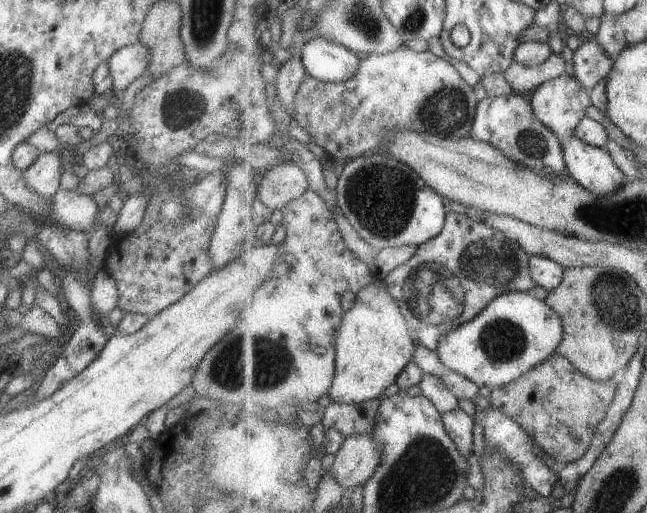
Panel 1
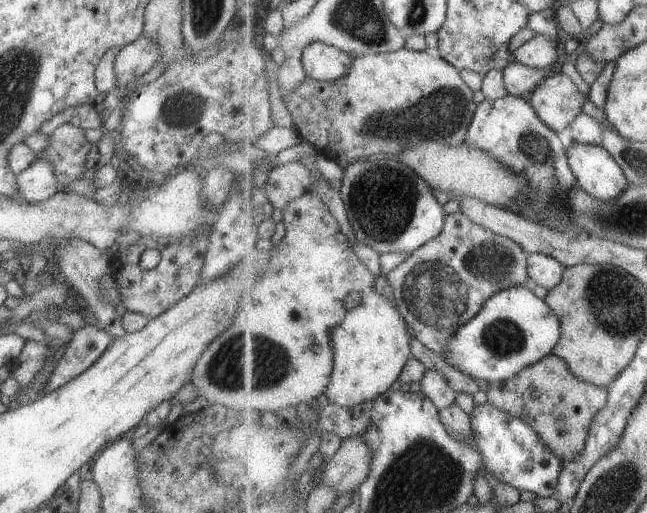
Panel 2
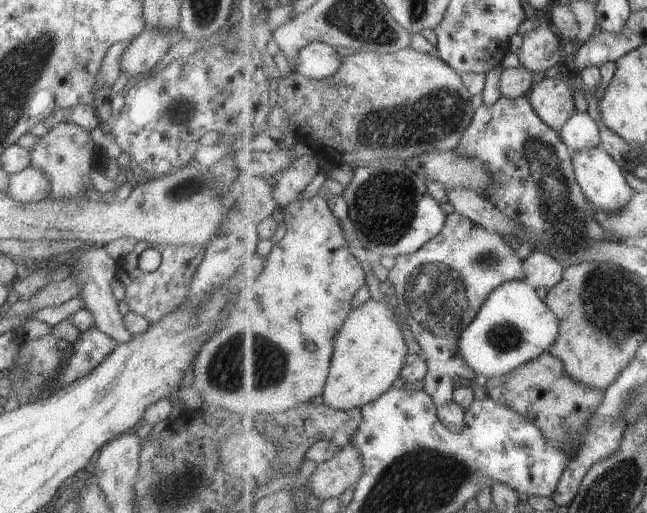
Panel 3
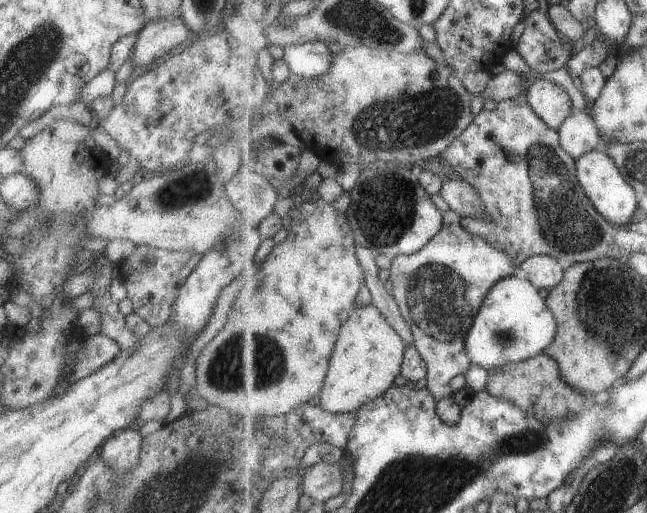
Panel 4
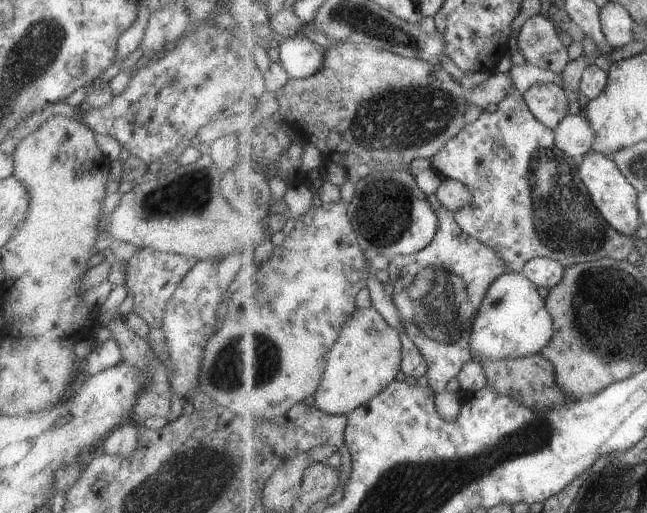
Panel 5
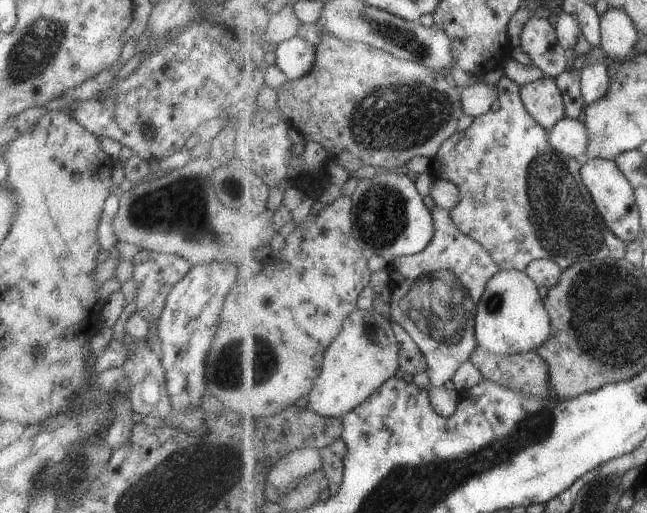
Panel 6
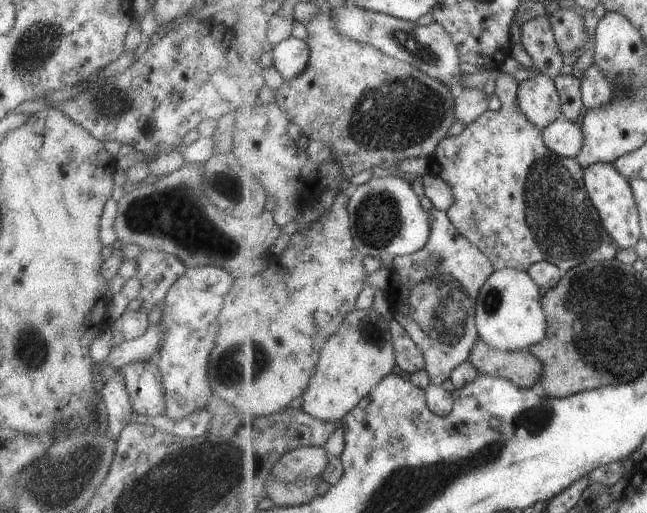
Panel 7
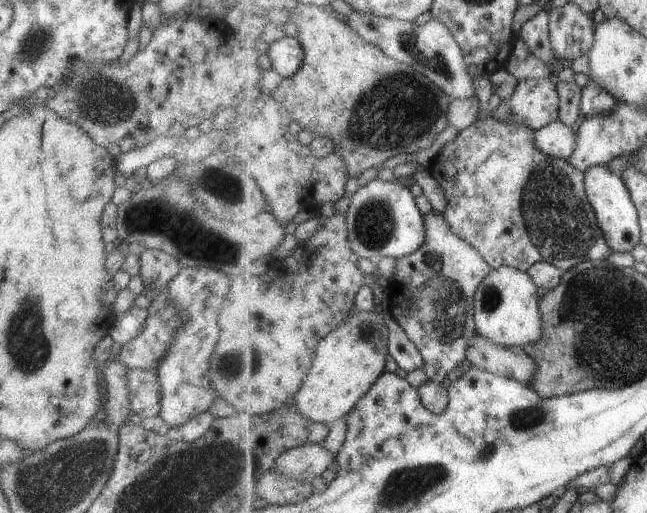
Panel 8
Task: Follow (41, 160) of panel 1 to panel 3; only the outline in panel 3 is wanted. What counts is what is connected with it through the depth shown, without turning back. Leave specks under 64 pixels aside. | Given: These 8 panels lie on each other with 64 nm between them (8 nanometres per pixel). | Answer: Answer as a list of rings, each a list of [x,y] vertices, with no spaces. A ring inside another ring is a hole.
[[[28,166],[9,175],[4,193],[21,204],[36,203],[49,196],[49,182],[41,170]]]

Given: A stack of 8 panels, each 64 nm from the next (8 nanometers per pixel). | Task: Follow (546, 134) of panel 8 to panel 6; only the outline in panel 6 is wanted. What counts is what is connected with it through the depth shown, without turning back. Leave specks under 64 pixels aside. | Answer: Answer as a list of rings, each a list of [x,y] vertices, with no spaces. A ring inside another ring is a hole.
[[[563,117],[551,130],[551,144],[559,152],[576,159],[584,159],[589,148],[589,132],[582,118]]]

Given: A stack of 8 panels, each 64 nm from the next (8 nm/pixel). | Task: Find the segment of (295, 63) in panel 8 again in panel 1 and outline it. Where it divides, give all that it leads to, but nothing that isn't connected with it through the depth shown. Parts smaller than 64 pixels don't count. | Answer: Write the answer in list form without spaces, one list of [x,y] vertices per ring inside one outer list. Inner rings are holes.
[[[319,36],[302,48],[302,62],[308,75],[328,83],[340,83],[355,76],[361,59],[347,46]]]

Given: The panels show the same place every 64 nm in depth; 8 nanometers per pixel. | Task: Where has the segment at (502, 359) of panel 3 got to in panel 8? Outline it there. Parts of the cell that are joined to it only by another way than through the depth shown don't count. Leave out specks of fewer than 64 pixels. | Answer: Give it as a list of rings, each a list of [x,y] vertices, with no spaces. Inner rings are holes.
[[[501,267],[491,271],[475,293],[475,322],[478,333],[493,344],[526,347],[539,342],[543,336],[543,314],[540,310],[538,285],[528,271],[515,267]]]

